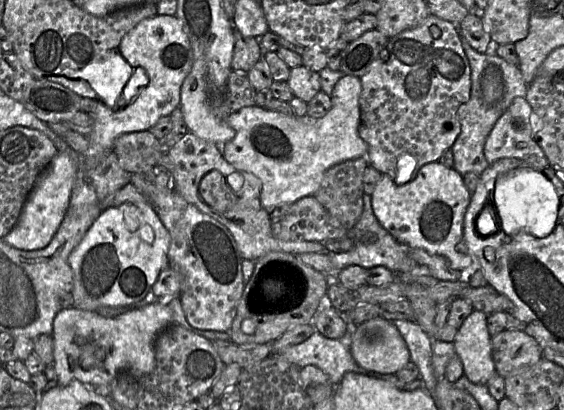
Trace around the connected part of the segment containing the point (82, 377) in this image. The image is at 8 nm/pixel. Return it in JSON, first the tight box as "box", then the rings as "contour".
{"box":[52,302,173,386],"contour":[[[159,302],[148,304],[116,317],[104,317],[96,311],[75,308],[60,310],[53,320],[52,337],[54,341],[54,361],[58,386],[66,386],[72,381],[83,384],[112,384],[120,373],[127,373],[135,378],[148,375],[155,367],[155,341],[166,327],[173,324],[169,305]]]}

